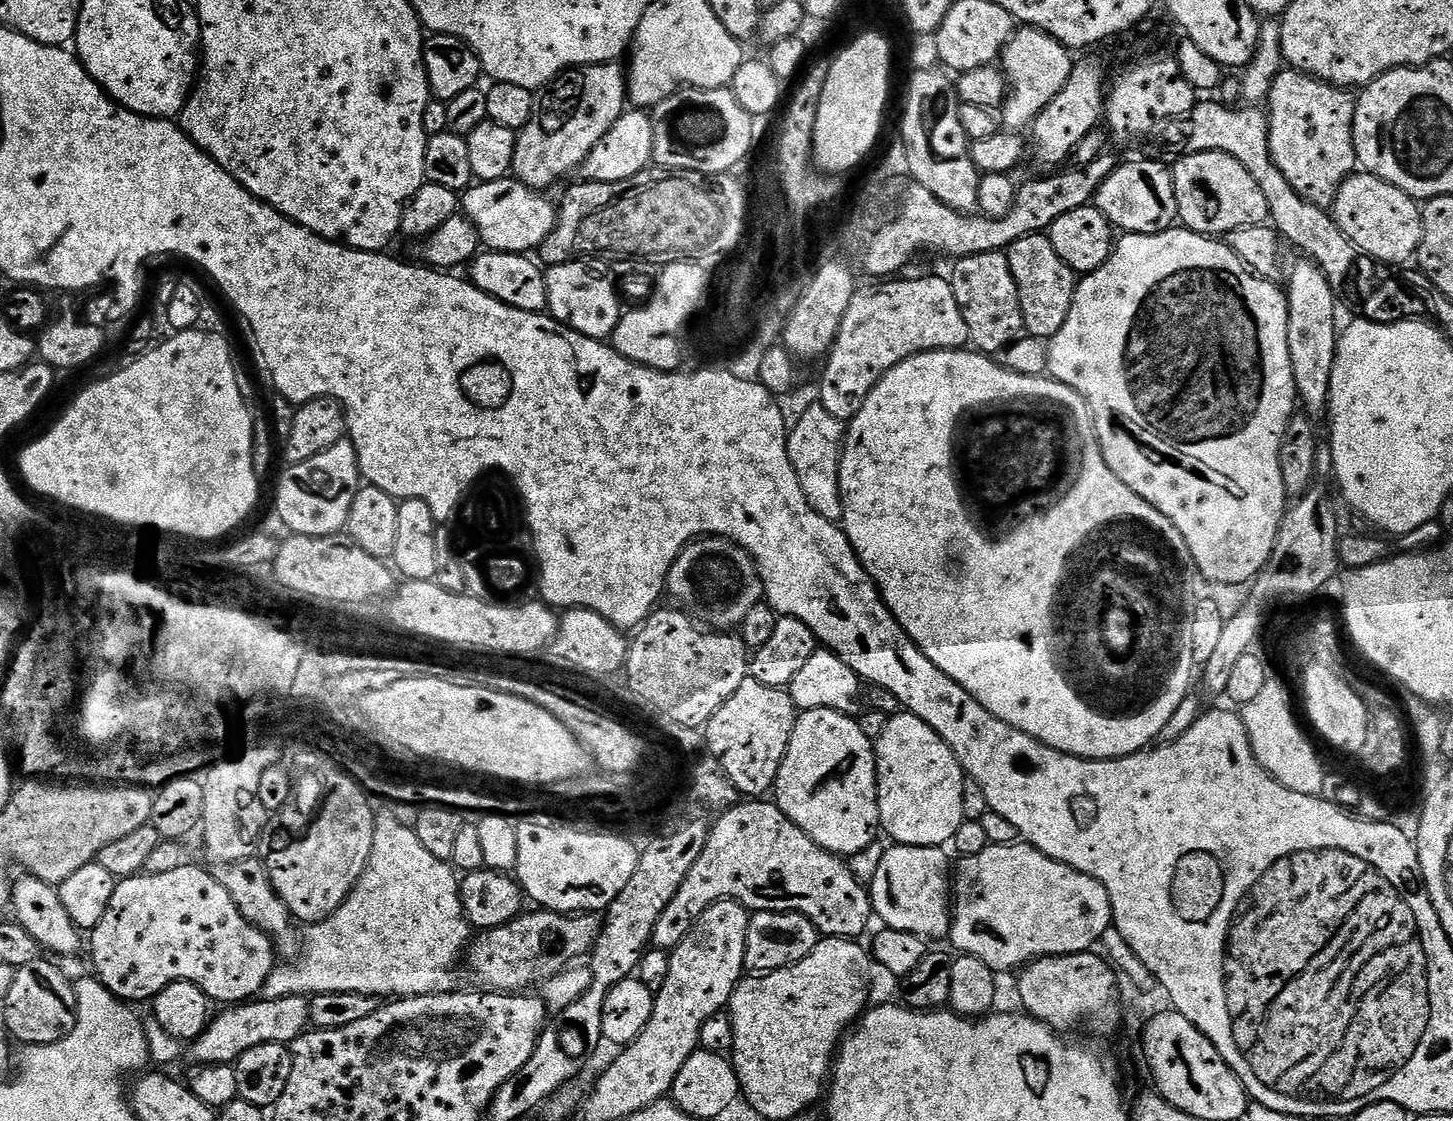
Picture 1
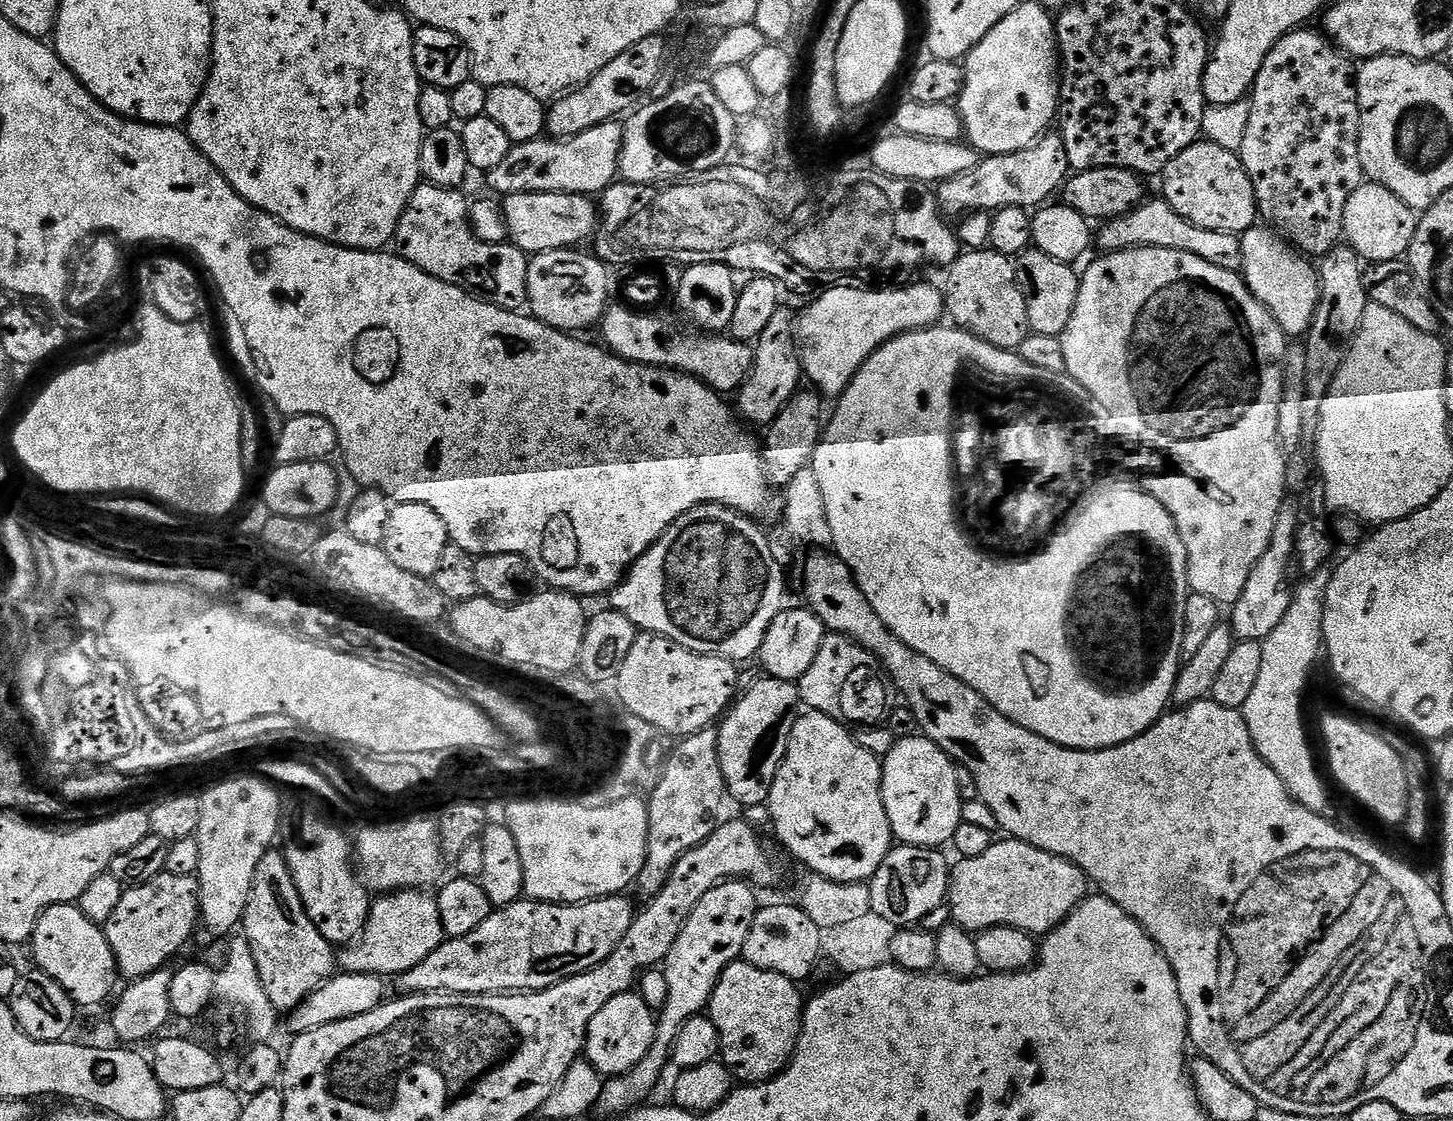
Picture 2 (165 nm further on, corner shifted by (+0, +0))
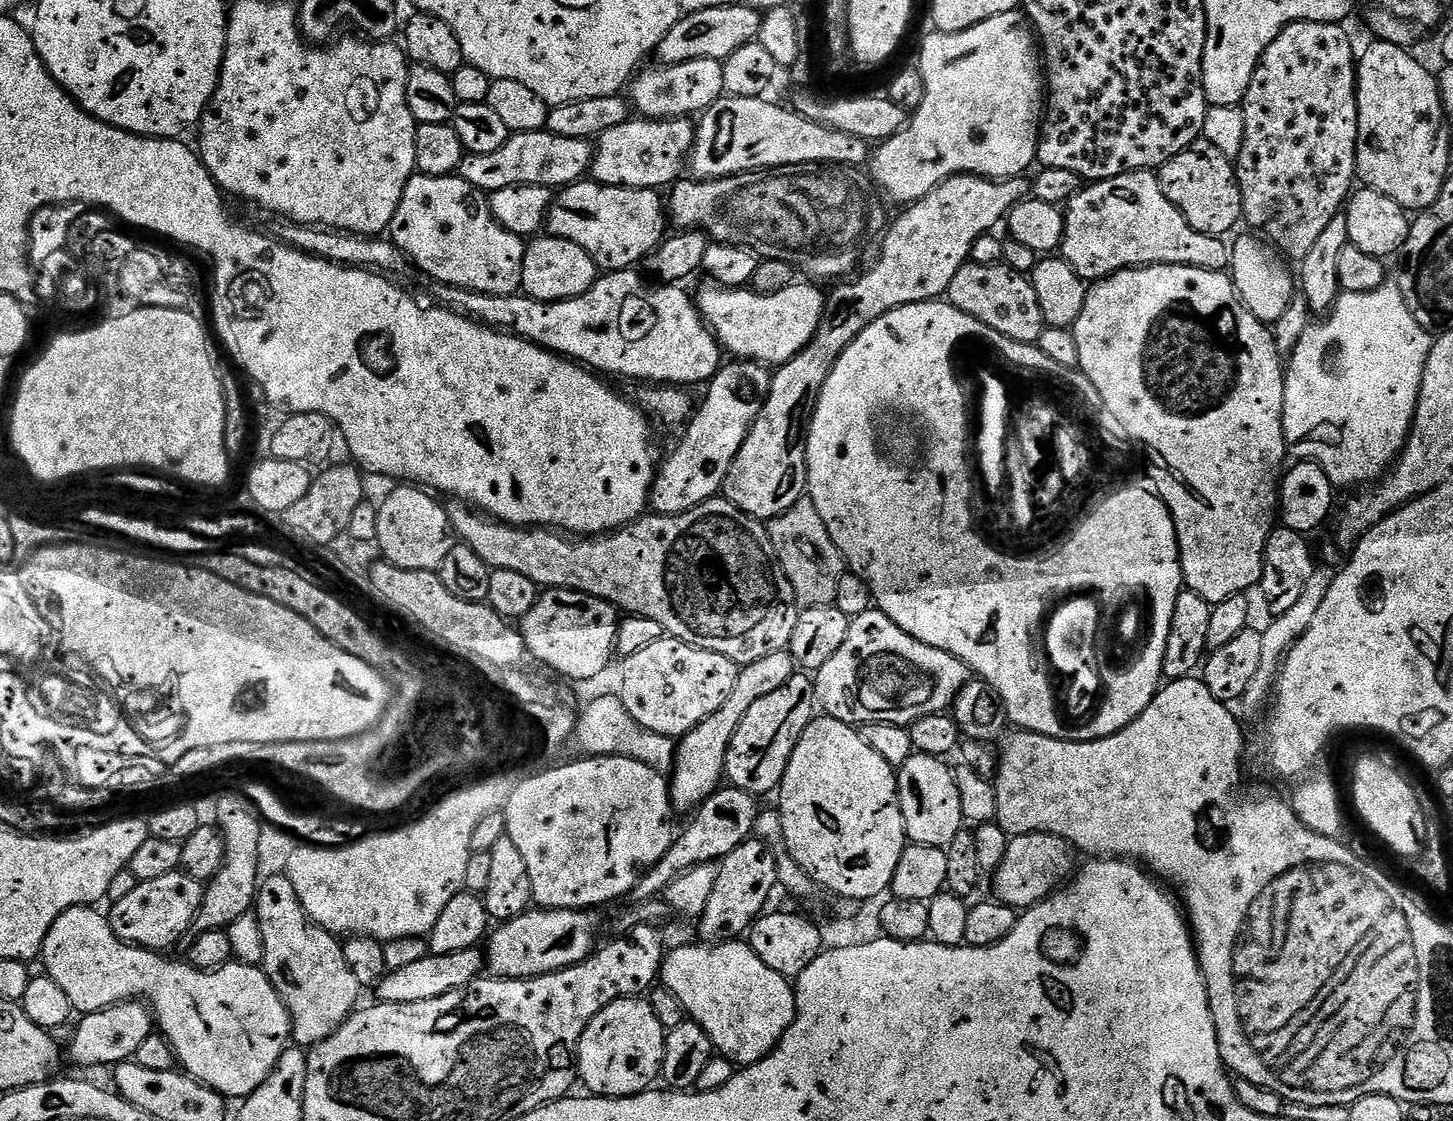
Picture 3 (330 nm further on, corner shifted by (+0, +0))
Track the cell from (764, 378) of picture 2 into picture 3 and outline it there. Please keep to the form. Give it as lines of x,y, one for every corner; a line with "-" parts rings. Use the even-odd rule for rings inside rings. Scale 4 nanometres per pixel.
737,359
735,362
725,363
718,371
714,374
714,378
708,381
706,387
703,389
704,401
699,401
698,407
693,411
686,427
683,429
684,437
680,440
680,445
673,450
668,456
668,461
659,465
656,480
652,484
652,494
650,497
650,508
653,513
661,516
677,516
683,512
689,512
694,510
698,506
702,506
708,500
713,499
723,489
724,483
726,482
726,474
730,474
730,466
734,462
734,458
738,458
738,450
742,450
742,442
746,442
746,434
754,426
754,422
758,418
758,414
762,410
762,406
766,402
766,398
770,394
770,386
772,385
773,373
769,371
765,365
758,364
754,360
742,360

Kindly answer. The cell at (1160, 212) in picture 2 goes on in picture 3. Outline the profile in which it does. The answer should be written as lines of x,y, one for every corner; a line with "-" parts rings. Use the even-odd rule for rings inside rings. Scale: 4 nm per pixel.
1148,170
1143,172
1127,172
1118,178
1098,180
1081,187
1080,191
1068,201
1066,211
1064,212
1062,259
1065,260
1085,282
1105,280
1106,277
1112,276
1116,272
1121,272
1124,268
1149,268
1151,264
1185,264
1191,268
1201,268
1202,270
1210,270
1211,272
1224,272
1230,264
1230,248
1227,243
1225,245
1224,243
1225,241
1219,236
1207,236
1198,230
1194,230
1194,226
1190,226
1190,222
1186,222
1186,218
1182,218
1182,214
1173,206
1170,202
1170,198
1166,198
1166,194
1162,194
1162,186
1160,185
1159,179

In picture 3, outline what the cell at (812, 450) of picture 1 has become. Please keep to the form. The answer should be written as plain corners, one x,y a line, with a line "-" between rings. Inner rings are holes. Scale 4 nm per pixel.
810,498
800,500
790,510
767,521
766,527
770,542
774,546
774,554
784,571
784,577
790,582
796,595
797,605
801,609
835,605
840,579
846,574
846,561
838,546
834,546
834,538
830,538
830,530
826,530
826,522
822,522
822,514
818,514
814,502

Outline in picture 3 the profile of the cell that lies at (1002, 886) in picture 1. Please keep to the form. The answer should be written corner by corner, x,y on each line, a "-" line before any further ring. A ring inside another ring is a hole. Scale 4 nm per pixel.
1049,832
1011,837
1008,841
1006,858
1002,858
1002,866
998,866
994,873
995,899
1017,910
1033,908
1035,904
1052,895
1069,879
1073,871
1072,856
1074,857
1073,849
1067,842

